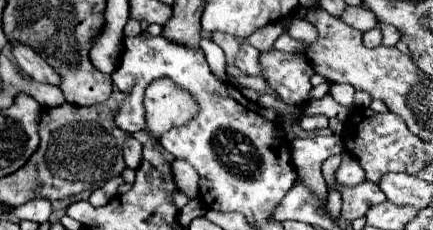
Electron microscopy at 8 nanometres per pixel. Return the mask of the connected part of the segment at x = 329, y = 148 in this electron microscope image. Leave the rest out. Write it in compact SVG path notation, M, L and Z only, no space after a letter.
M330 135L330 137L294 139L294 141L290 141L290 151L292 151L292 161L294 161L298 173L304 177L304 181L310 185L310 189L326 204L328 188L321 176L321 165L330 155L344 151L342 137Z

